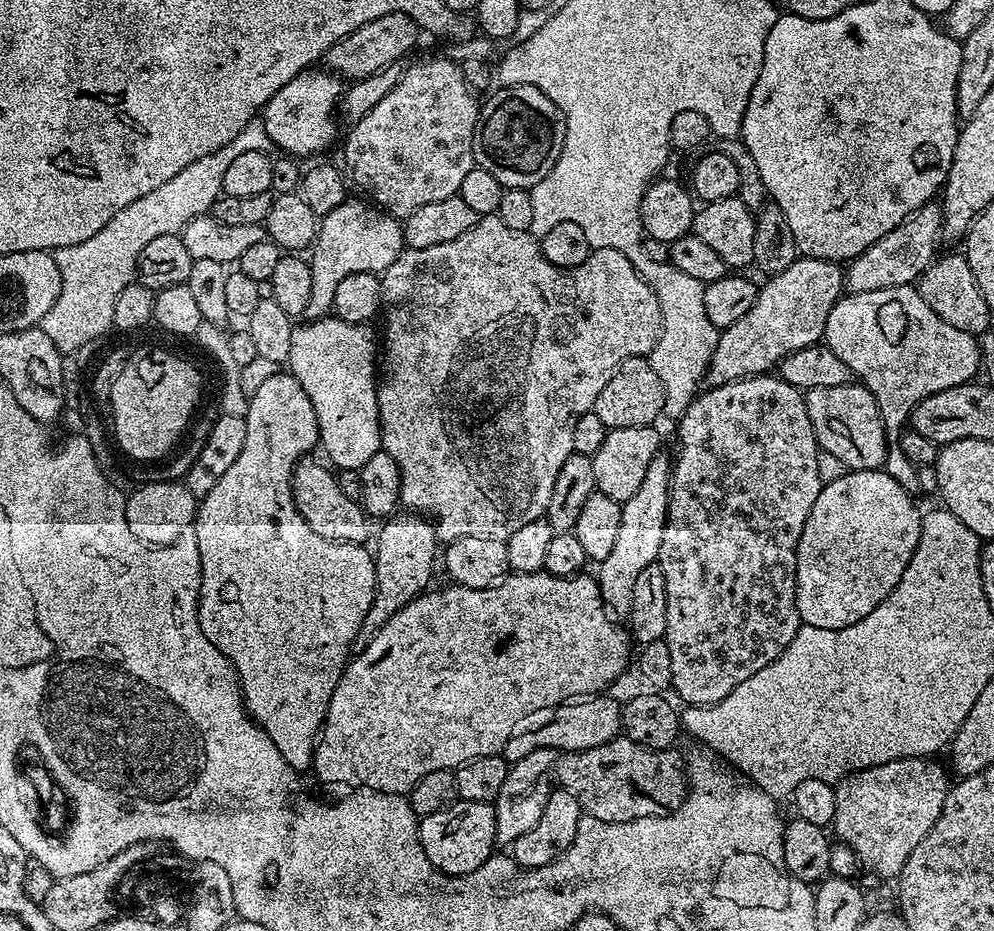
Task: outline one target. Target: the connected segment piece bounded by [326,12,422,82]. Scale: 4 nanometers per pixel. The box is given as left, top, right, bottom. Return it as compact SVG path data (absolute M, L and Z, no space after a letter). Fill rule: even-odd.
M405 12L382 14L382 18L374 18L374 22L366 22L366 26L354 30L354 34L330 46L326 57L327 71L348 82L365 80L370 74L386 66L403 61L403 56L415 46L416 39L421 39L421 36L420 29Z

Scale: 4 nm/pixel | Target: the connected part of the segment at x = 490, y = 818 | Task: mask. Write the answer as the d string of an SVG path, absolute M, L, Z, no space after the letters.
M457 799L429 816L419 817L420 841L426 858L448 876L465 876L482 866L494 854L496 842L496 810L492 804Z

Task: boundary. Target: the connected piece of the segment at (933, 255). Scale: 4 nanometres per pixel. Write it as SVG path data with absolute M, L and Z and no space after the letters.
M936 202L923 204L914 210L890 234L878 238L874 246L862 250L844 268L844 287L848 292L886 290L890 286L915 285L920 275L937 259L936 243L941 243L944 214Z

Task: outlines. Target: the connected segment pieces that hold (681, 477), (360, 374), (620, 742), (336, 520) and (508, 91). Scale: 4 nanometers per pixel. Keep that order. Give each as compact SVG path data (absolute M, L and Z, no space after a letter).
M765 374L763 376L747 376L741 380L731 380L729 384L718 384L709 387L707 390L701 391L696 399L690 402L690 406L680 415L680 419L675 425L675 428L677 427L676 460L674 456L674 463L672 464L672 490L670 495L668 495L668 517L666 518L666 530L662 530L662 546L660 547L660 558L658 561L662 570L662 578L666 578L666 634L663 639L666 642L666 646L670 646L670 663L674 669L671 687L673 689L676 688L677 694L685 700L683 703L688 706L707 706L716 704L722 698L726 698L726 694L730 694L738 685L746 682L746 678L758 674L758 670L762 670L762 666L774 662L774 658L778 658L778 654L782 654L782 650L786 650L786 646L790 646L794 634L802 627L802 621L798 614L798 606L796 605L796 551L798 550L798 542L802 538L802 530L806 526L806 518L810 518L810 510L814 510L814 502L818 502L818 494L822 487L822 481L818 474L820 446L816 443L814 426L810 426L808 402L805 393L801 389L790 386L785 380L780 379L779 375Z
M329 314L319 320L297 323L290 334L287 371L306 390L306 398L310 398L318 418L319 447L324 448L327 459L337 469L359 470L382 448L376 393L378 336L370 329L368 324L351 324Z
M623 734L602 746L594 746L594 750L559 753L554 780L559 787L570 790L570 794L578 798L581 813L602 818L602 822L630 822L634 818L669 816L682 806L688 795L688 774L683 755L679 756L672 748L647 748Z
M316 460L295 461L292 469L292 500L296 503L298 514L302 514L306 526L310 526L310 530L322 538L343 544L364 544L368 536L369 517L357 501L342 494L337 473L327 463L324 464Z
M529 84L497 87L497 92L480 105L480 117L474 130L472 159L475 167L494 174L506 188L531 189L550 170L562 154L566 138L564 115L538 90Z

